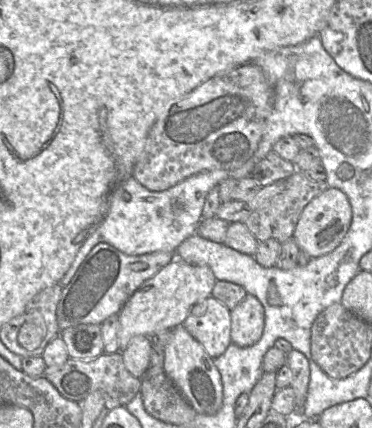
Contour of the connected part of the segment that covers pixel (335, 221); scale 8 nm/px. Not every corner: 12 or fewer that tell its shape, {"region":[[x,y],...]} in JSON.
{"region":[[327,188],[293,233],[311,258],[332,252],[352,221],[347,196]]}

